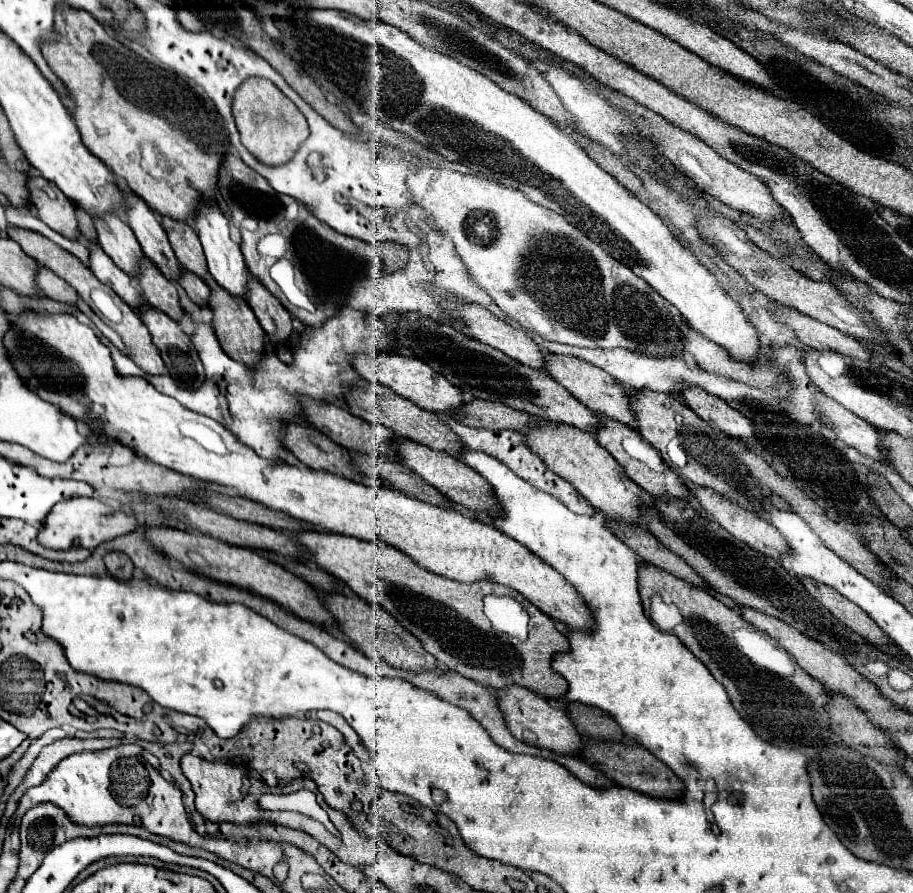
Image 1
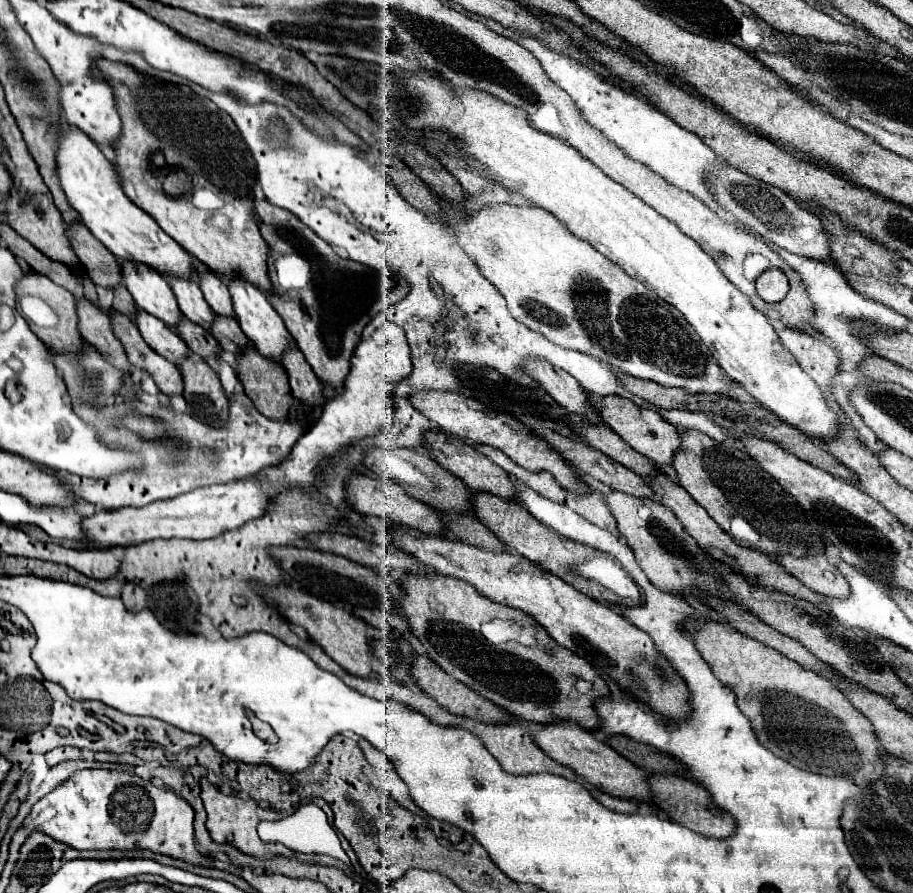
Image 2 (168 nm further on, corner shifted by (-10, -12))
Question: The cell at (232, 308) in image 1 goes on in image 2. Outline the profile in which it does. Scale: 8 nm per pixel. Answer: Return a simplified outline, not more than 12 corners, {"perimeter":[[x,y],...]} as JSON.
{"perimeter":[[253,346],[237,358],[255,408],[285,420],[293,406],[283,366]]}

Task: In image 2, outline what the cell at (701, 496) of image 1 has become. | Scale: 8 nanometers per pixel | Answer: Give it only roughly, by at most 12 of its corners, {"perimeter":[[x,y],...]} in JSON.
{"perimeter":[[779,556],[777,562],[811,590],[849,596],[847,580],[825,556]]}

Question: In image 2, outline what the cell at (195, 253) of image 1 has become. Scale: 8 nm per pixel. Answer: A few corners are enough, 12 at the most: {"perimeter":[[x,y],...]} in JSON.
{"perimeter":[[199,272],[197,284],[219,316],[235,318],[227,280]]}

